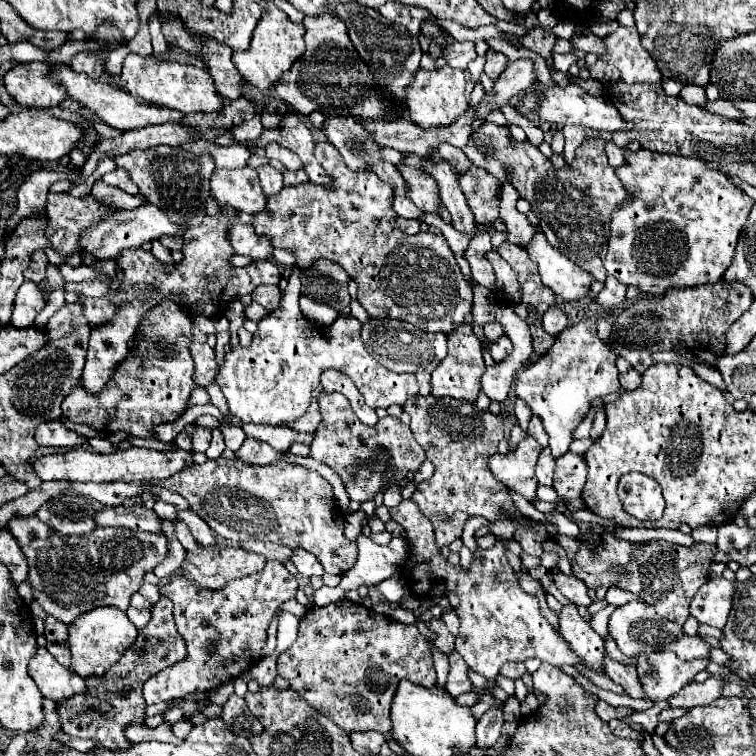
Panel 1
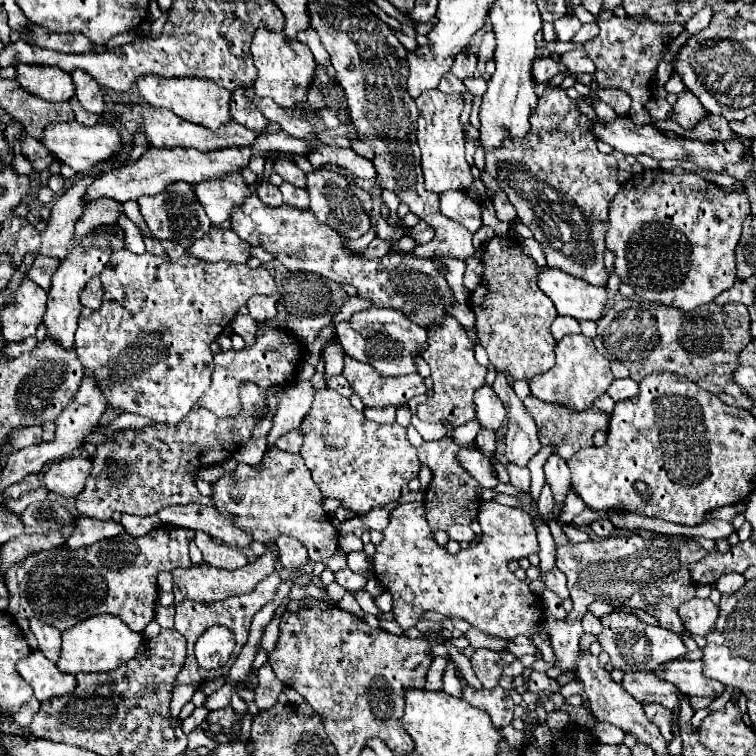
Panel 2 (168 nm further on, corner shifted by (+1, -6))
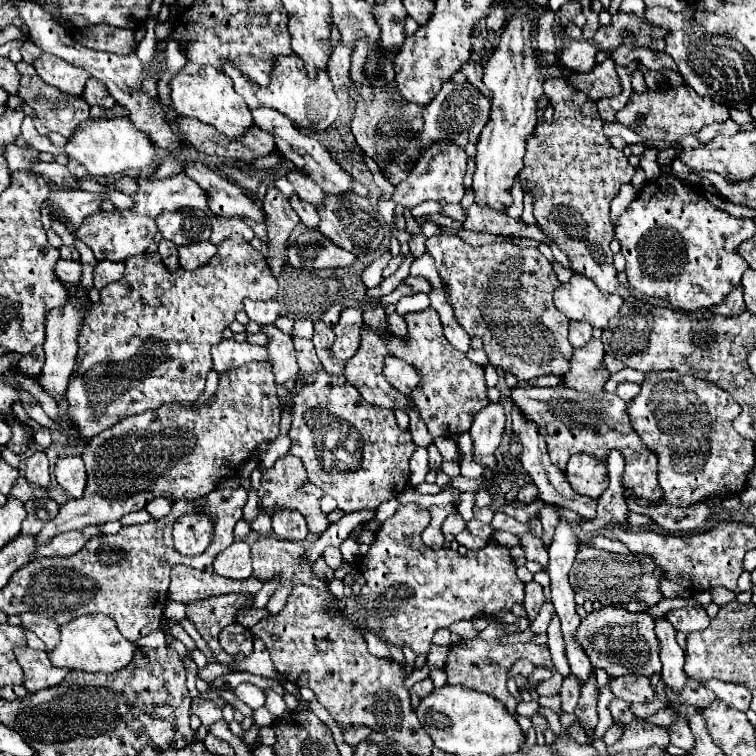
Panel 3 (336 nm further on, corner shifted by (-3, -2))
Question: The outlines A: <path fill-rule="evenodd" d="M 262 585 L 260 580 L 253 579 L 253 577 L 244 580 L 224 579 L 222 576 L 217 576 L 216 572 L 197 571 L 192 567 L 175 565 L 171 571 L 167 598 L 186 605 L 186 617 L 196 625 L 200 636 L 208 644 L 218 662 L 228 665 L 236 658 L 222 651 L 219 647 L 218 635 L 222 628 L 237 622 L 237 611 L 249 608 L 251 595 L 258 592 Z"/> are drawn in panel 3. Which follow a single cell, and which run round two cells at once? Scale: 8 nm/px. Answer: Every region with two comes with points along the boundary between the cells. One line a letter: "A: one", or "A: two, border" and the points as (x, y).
A: two, border (250, 595), (216, 595), (210, 598), (197, 599), (186, 605)

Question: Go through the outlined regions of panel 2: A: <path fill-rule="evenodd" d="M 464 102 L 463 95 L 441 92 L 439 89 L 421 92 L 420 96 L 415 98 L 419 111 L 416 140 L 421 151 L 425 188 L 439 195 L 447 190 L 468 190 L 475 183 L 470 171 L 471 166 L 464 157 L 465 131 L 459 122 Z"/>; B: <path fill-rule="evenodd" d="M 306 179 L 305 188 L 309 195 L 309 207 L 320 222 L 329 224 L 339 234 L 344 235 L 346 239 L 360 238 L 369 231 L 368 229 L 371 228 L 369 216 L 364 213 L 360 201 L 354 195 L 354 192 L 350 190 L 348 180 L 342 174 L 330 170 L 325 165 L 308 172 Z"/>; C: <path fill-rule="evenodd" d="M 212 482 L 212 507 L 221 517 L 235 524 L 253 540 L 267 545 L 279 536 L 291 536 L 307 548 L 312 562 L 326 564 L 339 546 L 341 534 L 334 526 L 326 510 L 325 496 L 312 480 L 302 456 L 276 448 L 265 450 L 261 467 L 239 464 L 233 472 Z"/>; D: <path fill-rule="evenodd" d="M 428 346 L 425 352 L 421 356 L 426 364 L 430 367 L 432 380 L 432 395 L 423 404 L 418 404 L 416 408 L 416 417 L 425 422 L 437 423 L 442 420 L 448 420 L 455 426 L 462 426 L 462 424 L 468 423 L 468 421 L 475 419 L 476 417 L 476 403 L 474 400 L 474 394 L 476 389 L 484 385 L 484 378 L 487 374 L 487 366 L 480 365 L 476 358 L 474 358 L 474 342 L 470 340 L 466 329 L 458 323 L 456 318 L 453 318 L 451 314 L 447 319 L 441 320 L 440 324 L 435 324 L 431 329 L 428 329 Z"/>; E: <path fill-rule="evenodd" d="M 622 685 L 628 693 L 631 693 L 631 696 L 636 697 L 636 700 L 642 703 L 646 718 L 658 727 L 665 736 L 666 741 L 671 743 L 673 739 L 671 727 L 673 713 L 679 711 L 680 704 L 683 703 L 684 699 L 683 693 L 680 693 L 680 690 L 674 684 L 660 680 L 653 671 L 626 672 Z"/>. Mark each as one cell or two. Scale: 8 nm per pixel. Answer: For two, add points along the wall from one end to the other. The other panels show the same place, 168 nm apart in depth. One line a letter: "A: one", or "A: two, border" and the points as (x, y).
A: one
B: one
C: one
D: one
E: two, border (642, 703), (644, 701), (656, 701), (672, 713)

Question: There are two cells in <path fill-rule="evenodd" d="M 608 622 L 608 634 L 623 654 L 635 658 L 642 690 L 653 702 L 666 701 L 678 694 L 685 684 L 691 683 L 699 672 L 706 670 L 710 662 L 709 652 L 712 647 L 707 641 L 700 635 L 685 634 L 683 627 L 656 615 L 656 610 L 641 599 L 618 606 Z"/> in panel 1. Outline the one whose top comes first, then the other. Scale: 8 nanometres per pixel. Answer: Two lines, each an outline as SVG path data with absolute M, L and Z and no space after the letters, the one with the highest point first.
M641 599L631 600L623 606L618 606L608 622L608 634L626 656L635 658L637 655L650 654L650 652L671 651L686 661L710 657L709 652L712 647L700 635L685 634L683 627L656 615L656 610Z
M657 651L637 655L635 668L646 697L659 702L678 694L685 684L706 670L709 662L709 659L702 658L686 661L674 652Z

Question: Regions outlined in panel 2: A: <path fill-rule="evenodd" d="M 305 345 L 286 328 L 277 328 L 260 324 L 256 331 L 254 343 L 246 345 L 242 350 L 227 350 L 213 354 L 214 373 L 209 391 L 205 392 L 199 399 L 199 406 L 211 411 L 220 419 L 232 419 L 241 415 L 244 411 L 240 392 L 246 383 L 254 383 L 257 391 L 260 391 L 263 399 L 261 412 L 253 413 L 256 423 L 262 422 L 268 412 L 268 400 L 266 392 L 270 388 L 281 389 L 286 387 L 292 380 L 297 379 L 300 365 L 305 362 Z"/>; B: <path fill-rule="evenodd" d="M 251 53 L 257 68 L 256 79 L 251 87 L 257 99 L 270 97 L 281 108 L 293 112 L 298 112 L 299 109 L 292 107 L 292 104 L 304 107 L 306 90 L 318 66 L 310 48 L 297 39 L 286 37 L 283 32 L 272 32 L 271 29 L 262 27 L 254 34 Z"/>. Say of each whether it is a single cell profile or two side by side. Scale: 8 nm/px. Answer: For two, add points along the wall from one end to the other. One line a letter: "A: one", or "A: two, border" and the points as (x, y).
A: one
B: one

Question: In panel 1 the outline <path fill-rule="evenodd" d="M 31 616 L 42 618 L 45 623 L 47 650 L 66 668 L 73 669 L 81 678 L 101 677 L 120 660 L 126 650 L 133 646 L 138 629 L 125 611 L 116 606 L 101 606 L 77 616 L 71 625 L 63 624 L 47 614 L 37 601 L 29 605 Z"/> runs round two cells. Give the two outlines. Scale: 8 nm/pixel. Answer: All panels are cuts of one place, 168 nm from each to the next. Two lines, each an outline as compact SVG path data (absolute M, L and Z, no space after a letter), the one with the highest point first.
M37 601L29 605L31 616L42 618L45 623L45 638L47 639L47 650L51 655L66 668L71 667L71 652L68 642L68 625L63 624L53 616L47 614Z
M101 606L77 616L68 625L68 642L71 667L81 678L101 677L120 660L126 650L133 646L138 629L125 611L116 606Z

